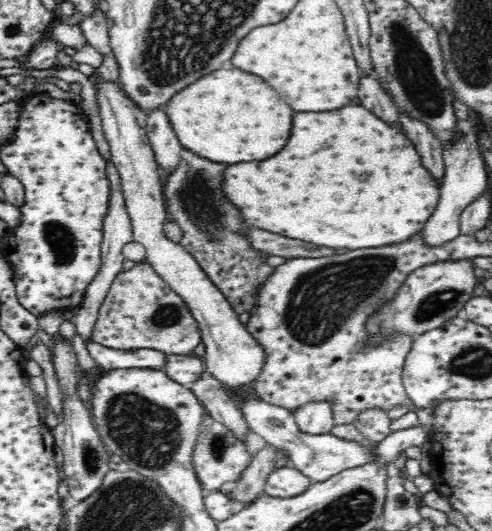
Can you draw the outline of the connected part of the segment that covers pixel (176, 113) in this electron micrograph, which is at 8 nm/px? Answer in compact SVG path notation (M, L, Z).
M219 69L175 93L164 106L183 147L217 163L263 161L277 155L291 137L291 109L255 75Z

